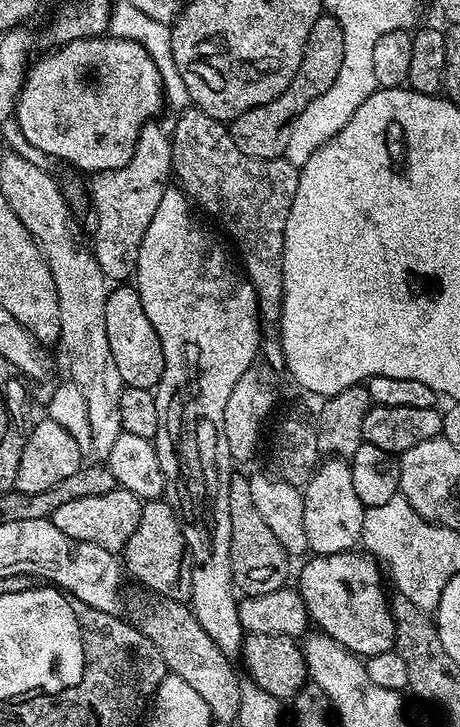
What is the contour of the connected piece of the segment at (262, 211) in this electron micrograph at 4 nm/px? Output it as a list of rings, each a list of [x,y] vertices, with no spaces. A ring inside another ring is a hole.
[[[195,106],[181,111],[175,120],[176,129],[170,132],[172,170],[175,179],[180,179],[179,187],[201,213],[209,212],[214,219],[220,220],[219,227],[230,240],[232,235],[231,243],[234,248],[236,243],[235,251],[242,271],[256,291],[261,317],[265,321],[279,321],[284,297],[282,246],[290,202],[294,198],[294,190],[298,190],[299,171],[283,158],[259,160],[242,154],[242,150],[234,146],[228,124],[210,118],[210,114]]]

